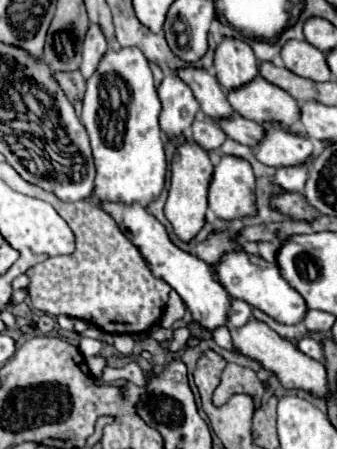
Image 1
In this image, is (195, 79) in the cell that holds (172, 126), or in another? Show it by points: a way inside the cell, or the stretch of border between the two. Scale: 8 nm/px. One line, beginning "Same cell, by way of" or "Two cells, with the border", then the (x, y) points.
Two cells, with the border (177, 74), (192, 89), (196, 101), (200, 104), (200, 113)

